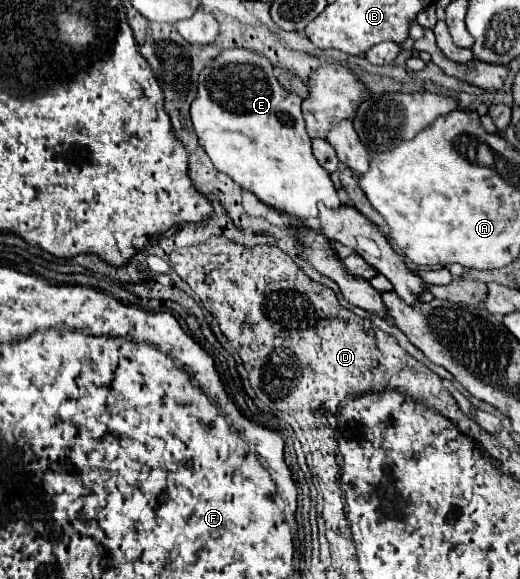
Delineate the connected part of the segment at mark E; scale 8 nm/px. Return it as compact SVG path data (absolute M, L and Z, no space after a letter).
M235 46L223 50L217 58L213 58L199 74L197 96L191 104L191 122L199 144L209 154L213 166L219 172L227 174L241 188L253 192L261 202L289 212L301 220L317 218L317 202L323 202L329 208L339 206L337 190L329 176L329 172L333 174L339 168L337 152L333 146L329 146L327 140L319 138L313 140L311 152L311 138L305 130L305 120L301 114L301 98L279 84L273 72L273 64L265 56Z

